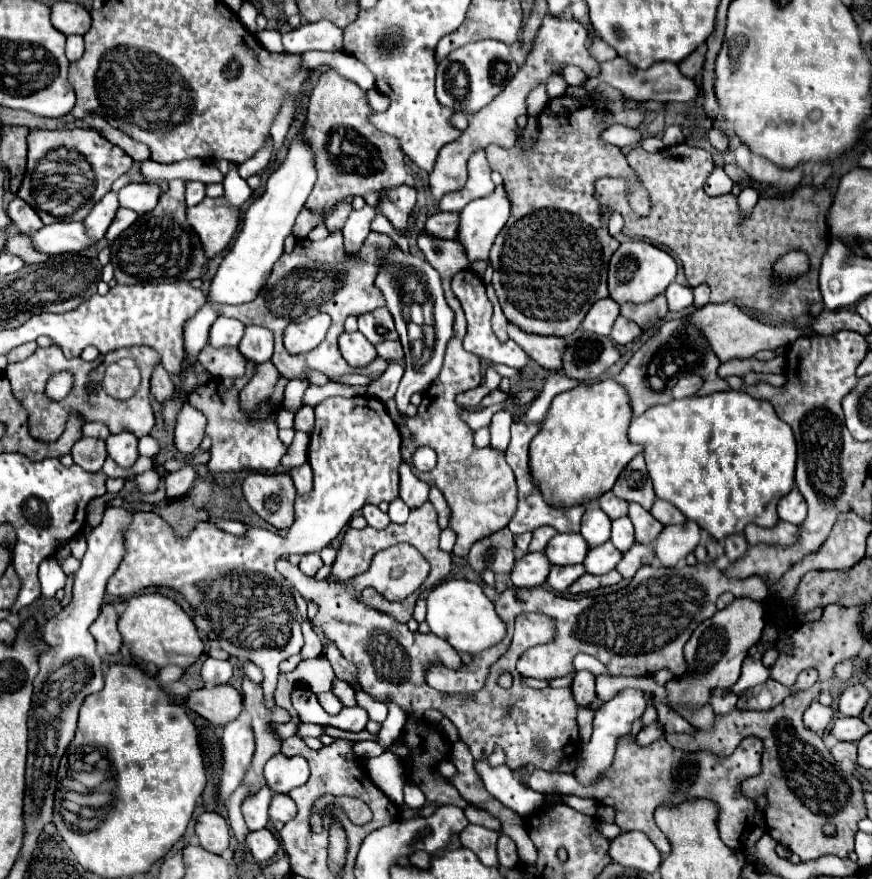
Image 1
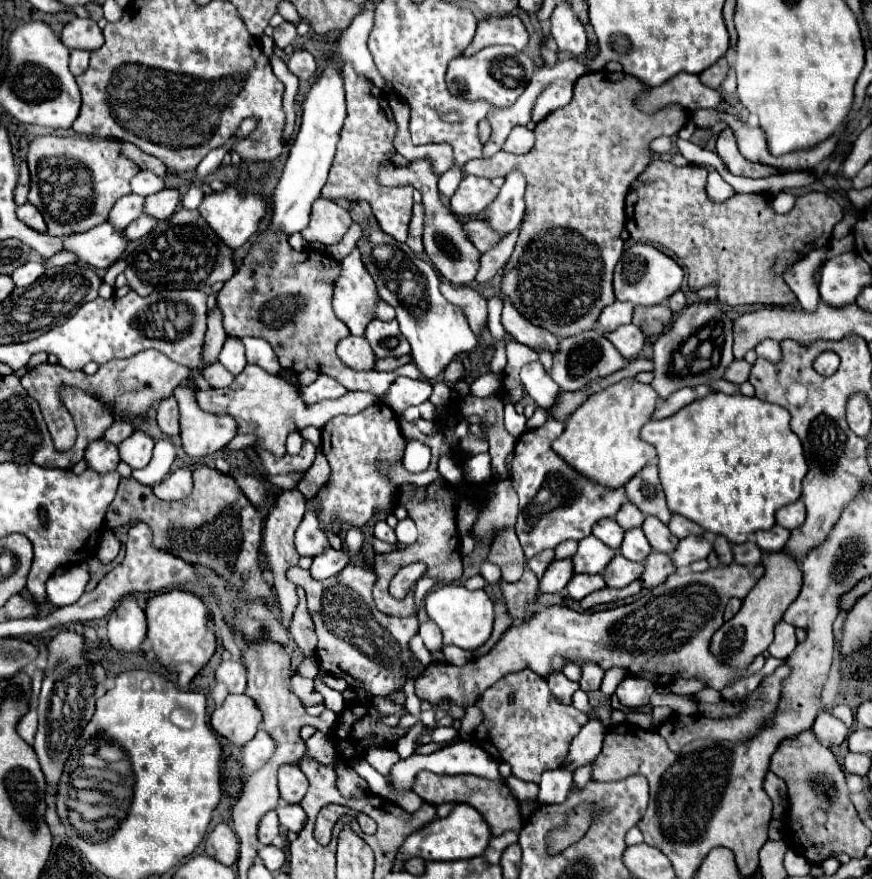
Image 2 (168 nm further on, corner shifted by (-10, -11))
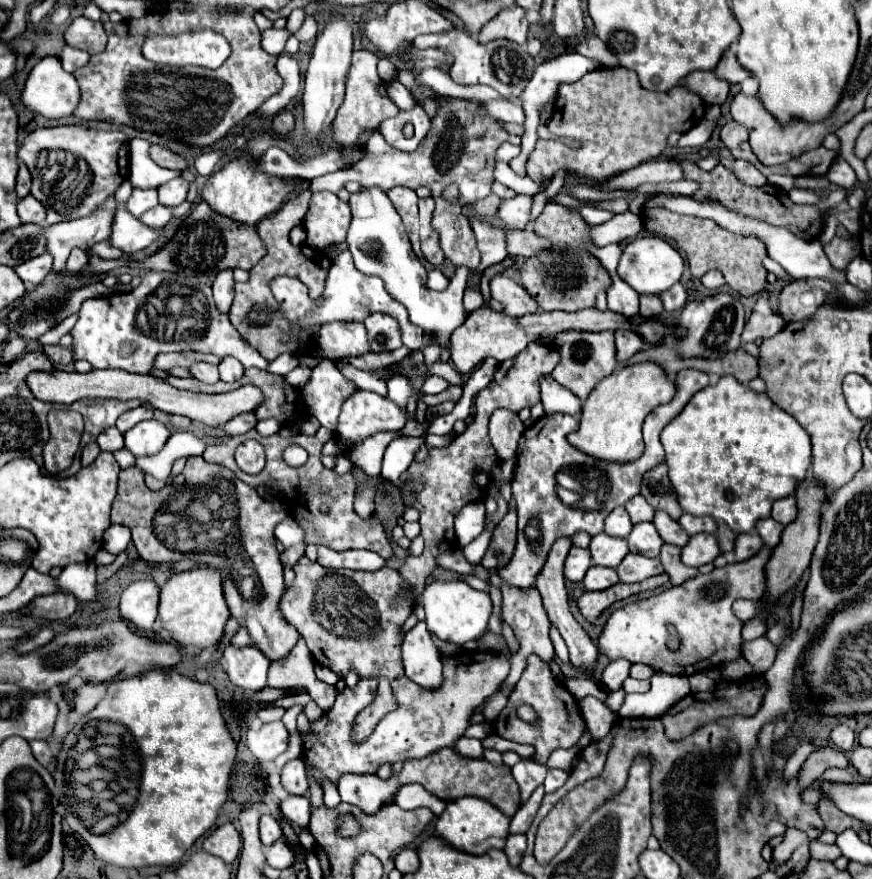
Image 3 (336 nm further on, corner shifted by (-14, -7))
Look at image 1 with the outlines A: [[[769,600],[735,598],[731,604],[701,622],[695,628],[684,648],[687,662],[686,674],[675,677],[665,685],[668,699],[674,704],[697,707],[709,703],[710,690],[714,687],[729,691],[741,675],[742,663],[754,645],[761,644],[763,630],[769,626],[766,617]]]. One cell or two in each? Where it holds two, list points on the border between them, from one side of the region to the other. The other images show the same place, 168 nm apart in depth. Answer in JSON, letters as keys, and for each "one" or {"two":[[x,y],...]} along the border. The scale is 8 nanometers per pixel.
{"A":"one"}

